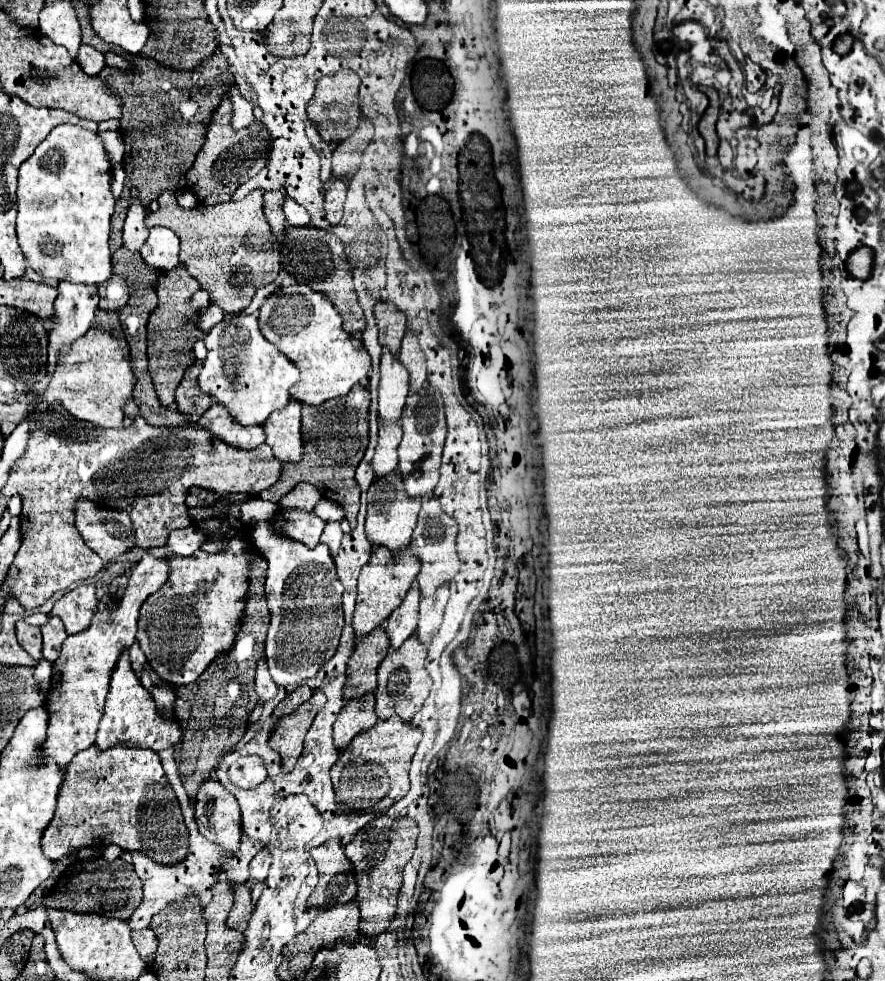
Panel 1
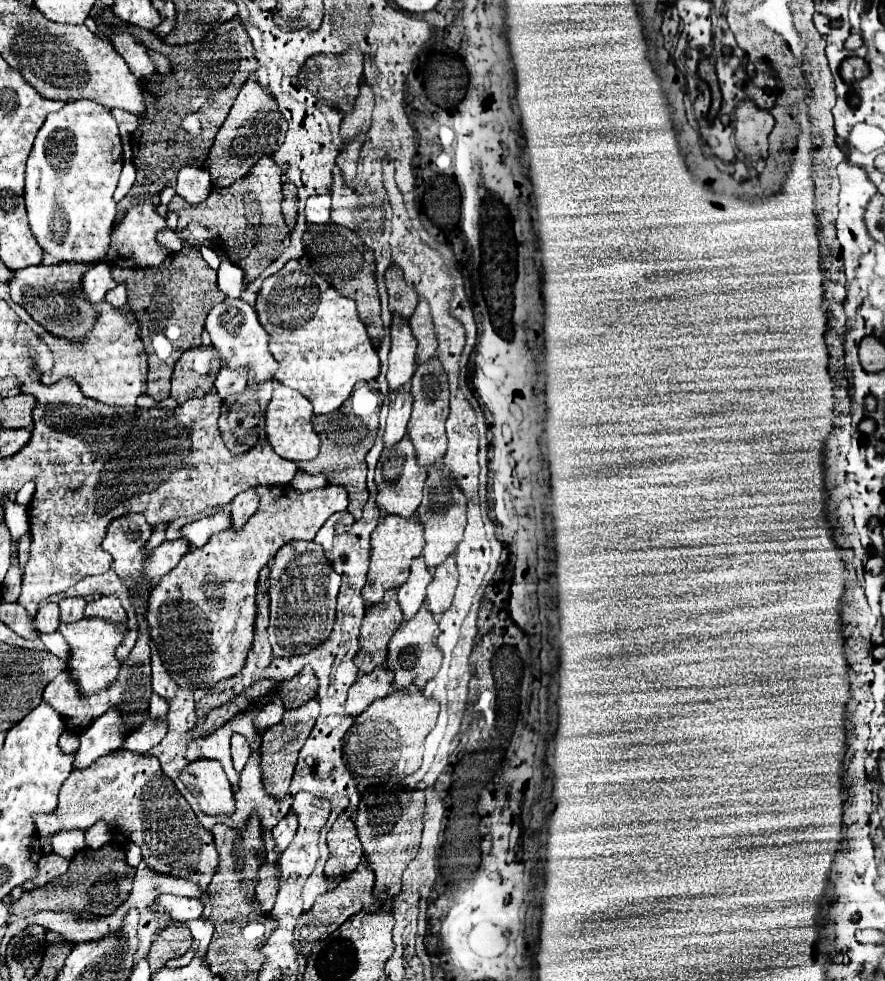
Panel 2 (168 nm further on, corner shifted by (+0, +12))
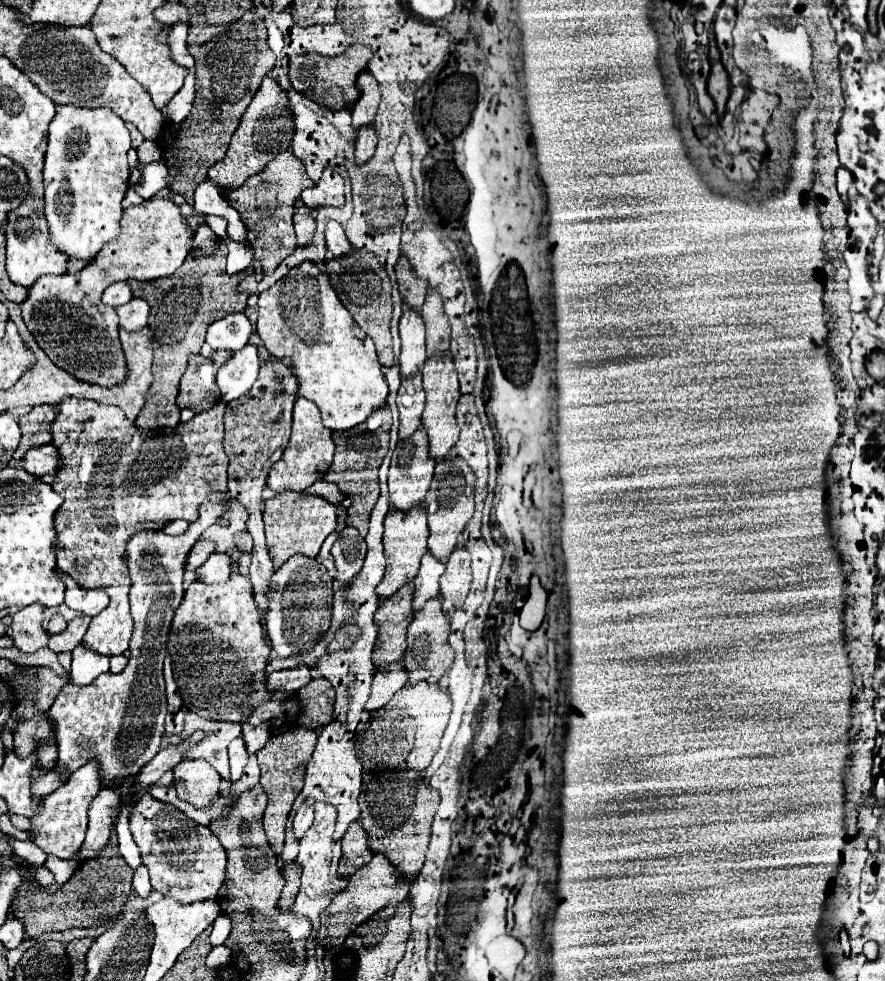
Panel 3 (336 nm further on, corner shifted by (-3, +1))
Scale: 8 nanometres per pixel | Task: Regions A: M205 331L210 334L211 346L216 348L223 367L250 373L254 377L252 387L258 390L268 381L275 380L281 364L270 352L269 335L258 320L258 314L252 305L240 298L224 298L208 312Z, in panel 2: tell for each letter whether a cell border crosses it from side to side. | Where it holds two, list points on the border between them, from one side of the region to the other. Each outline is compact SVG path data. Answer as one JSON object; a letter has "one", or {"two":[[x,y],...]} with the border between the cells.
{"A":"one"}

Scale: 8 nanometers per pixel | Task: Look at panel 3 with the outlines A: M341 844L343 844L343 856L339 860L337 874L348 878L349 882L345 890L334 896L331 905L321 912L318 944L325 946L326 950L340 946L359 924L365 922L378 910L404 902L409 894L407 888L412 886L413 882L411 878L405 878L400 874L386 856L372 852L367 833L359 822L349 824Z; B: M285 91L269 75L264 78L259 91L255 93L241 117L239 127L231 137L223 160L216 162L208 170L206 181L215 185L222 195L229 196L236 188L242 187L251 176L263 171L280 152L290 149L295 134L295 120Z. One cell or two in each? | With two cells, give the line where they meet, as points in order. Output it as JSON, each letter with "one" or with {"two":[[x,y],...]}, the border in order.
{"A":{"two":[[374,854],[368,862],[347,877]]},"B":"one"}

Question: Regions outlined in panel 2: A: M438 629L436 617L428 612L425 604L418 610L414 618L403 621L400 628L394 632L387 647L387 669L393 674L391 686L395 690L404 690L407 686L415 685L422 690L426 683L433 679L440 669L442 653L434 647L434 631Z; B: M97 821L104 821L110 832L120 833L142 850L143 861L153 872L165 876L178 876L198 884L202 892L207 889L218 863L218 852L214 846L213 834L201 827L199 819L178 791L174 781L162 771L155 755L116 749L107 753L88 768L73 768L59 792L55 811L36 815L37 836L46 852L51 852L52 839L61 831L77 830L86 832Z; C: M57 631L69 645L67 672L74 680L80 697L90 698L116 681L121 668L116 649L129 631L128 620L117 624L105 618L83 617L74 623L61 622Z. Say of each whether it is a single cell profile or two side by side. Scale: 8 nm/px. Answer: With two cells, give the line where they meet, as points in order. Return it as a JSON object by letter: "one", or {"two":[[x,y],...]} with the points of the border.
{"A":"one","B":"one","C":"one"}

